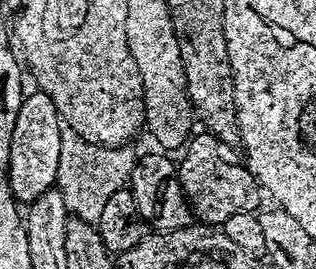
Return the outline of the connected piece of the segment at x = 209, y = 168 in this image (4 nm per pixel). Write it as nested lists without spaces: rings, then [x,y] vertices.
[[[208,130],[189,137],[177,164],[177,177],[185,190],[196,219],[210,226],[221,226],[231,214],[248,212],[259,193],[259,181],[242,153],[234,145],[223,142]]]

